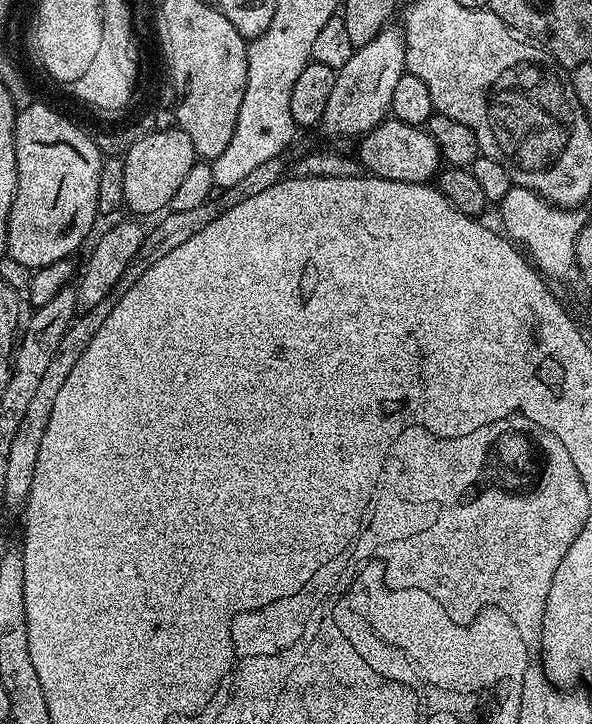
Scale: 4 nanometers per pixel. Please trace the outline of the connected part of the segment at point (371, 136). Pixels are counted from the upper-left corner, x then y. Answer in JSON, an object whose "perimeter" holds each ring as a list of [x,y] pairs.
{"perimeter":[[[385,118],[358,140],[358,159],[365,173],[383,180],[428,184],[441,171],[440,151],[434,138],[423,127],[395,118]]]}

